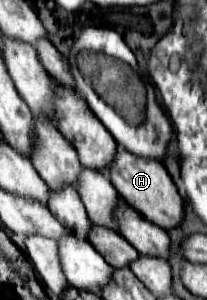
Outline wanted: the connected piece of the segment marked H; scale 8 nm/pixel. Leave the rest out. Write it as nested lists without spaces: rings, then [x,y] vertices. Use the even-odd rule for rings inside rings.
[[[118,152],[116,160],[108,168],[108,176],[110,176],[112,184],[116,186],[118,194],[132,208],[136,208],[136,212],[140,212],[140,216],[144,216],[144,220],[156,224],[162,230],[172,230],[172,228],[182,226],[182,222],[184,222],[184,200],[178,194],[178,188],[172,182],[170,174],[166,172],[166,168],[160,162],[144,160],[144,158],[132,156],[130,152]]]

